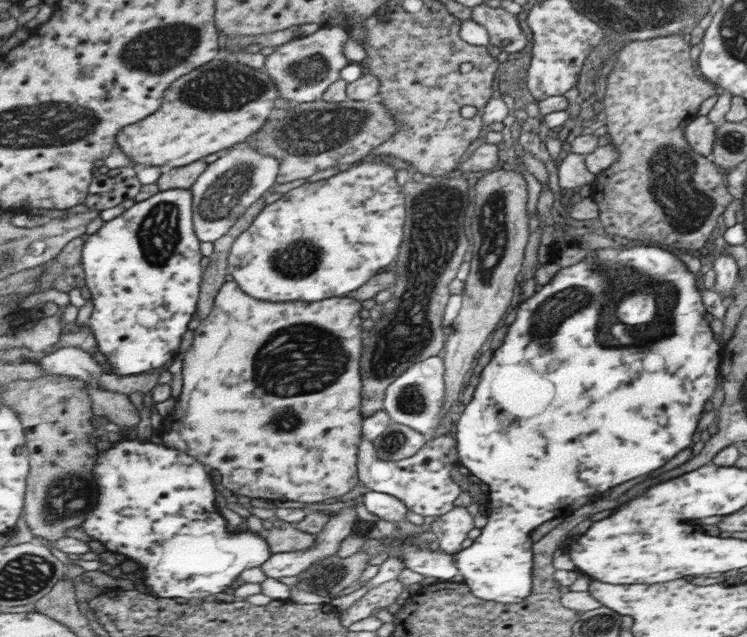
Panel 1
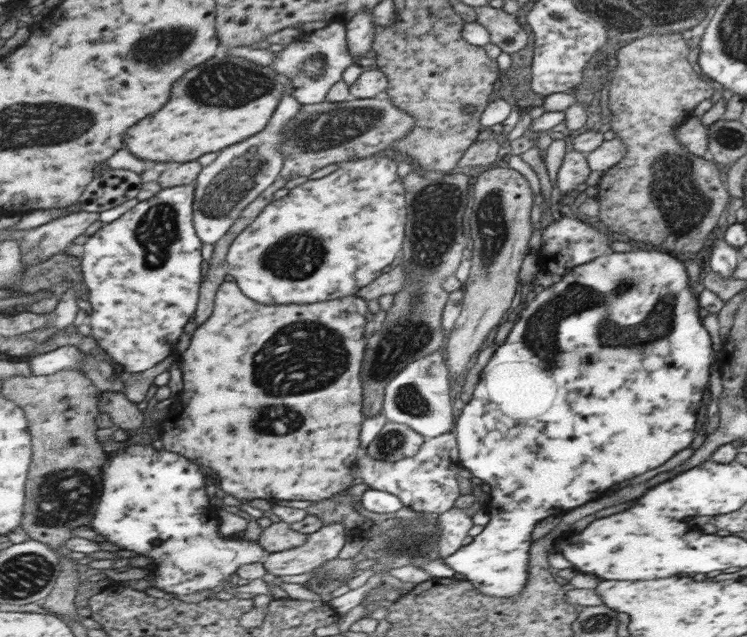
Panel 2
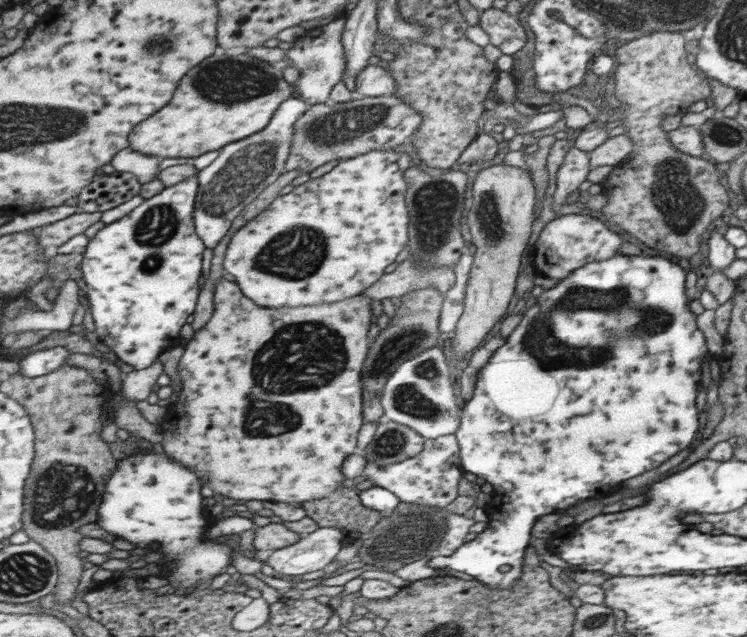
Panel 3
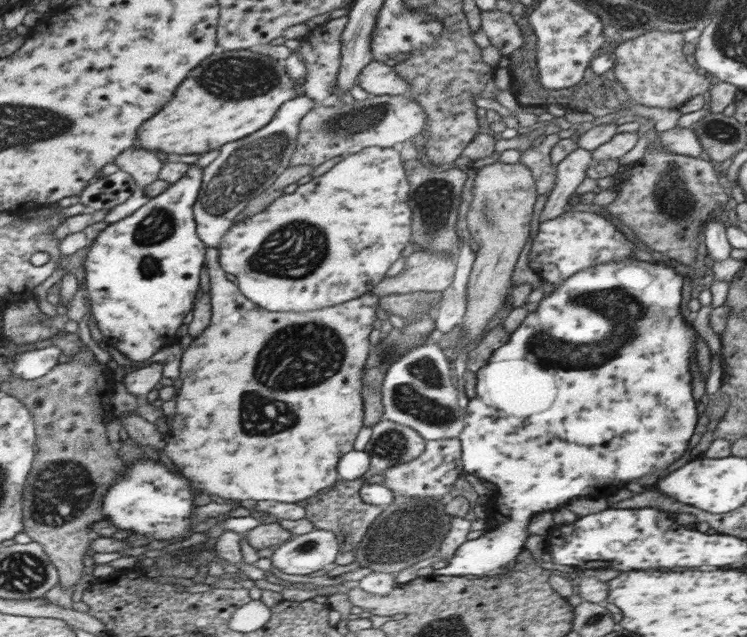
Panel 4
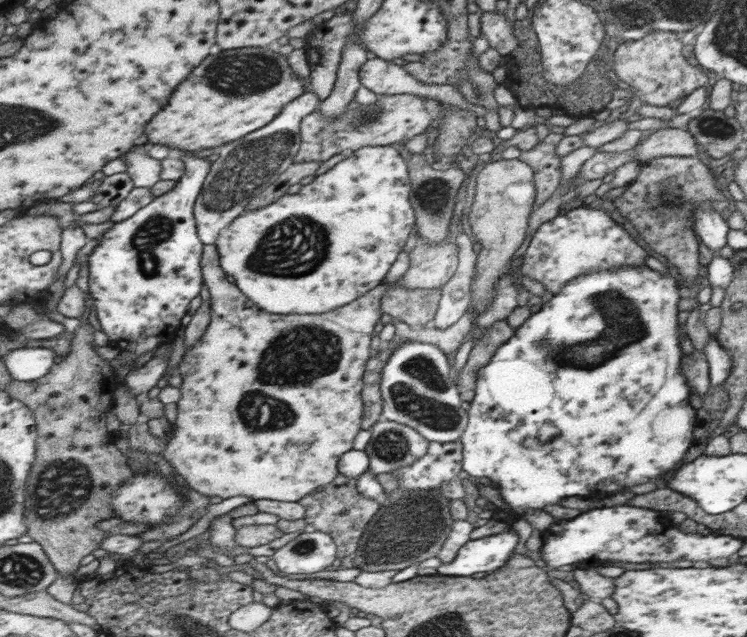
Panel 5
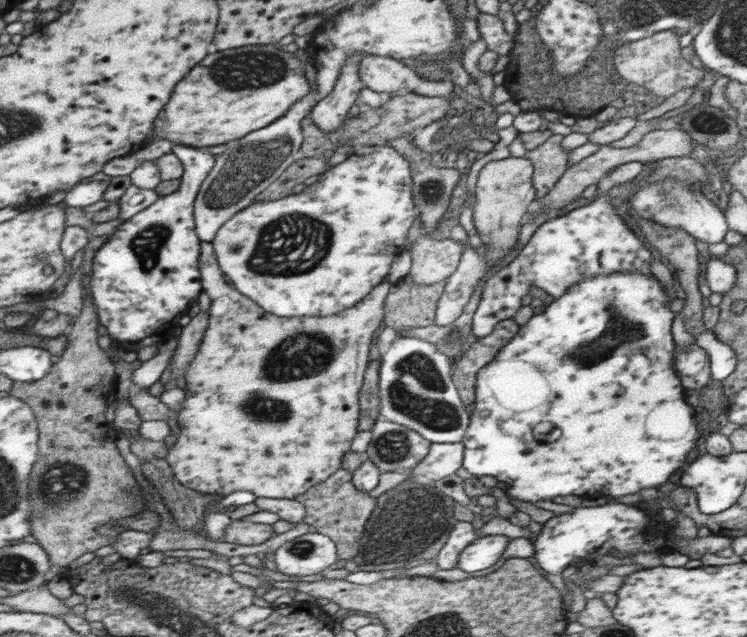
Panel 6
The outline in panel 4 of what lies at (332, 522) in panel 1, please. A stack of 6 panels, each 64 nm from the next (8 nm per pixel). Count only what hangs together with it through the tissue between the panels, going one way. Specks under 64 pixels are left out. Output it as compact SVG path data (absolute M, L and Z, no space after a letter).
M314 529L303 535L295 535L281 544L269 556L273 564L284 574L312 574L332 564L339 552L339 542L331 530Z

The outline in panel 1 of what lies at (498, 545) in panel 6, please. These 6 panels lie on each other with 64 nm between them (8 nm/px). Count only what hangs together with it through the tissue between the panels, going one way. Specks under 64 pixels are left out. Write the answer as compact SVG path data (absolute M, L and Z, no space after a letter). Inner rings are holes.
M656 246L602 248L602 250L594 251L594 254L590 254L588 258L584 258L582 262L572 264L572 266L556 272L550 282L545 284L539 292L526 298L526 301L521 301L512 313L504 343L494 352L490 362L482 369L472 400L465 405L458 422L455 422L455 441L459 464L466 466L474 477L489 487L487 524L481 529L481 534L473 540L472 545L459 550L455 556L455 565L464 579L463 583L466 583L475 597L482 601L499 602L502 605L521 604L525 598L533 593L531 533L537 526L542 526L544 522L552 520L560 514L570 514L572 510L578 510L580 506L592 502L602 492L606 492L606 490L610 490L626 480L632 480L640 474L644 476L644 474L664 466L680 450L684 450L692 444L700 414L704 412L706 402L714 396L716 388L721 385L721 348L723 346L723 343L712 332L709 321L706 320L706 308L702 303L702 294L696 287L696 281L697 278L688 270L684 262L665 248ZM580 292L584 296L584 302L578 300ZM638 338L642 338L644 344L638 342ZM660 342L662 342L662 346L660 346ZM642 350L646 352L646 360L652 360L650 368L640 366ZM674 372L682 372L682 374L674 374ZM536 428L538 428L538 432L536 432ZM584 496L592 496L592 498L584 498Z

